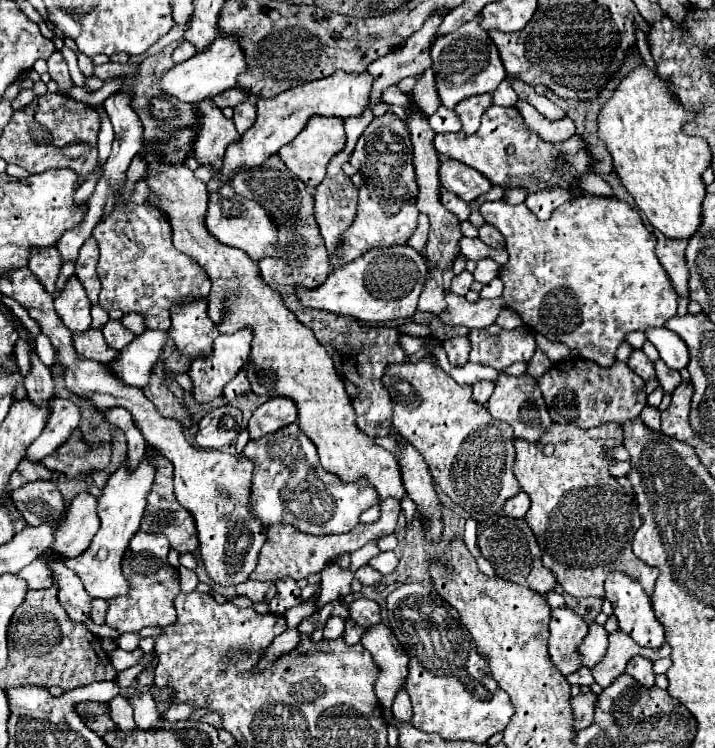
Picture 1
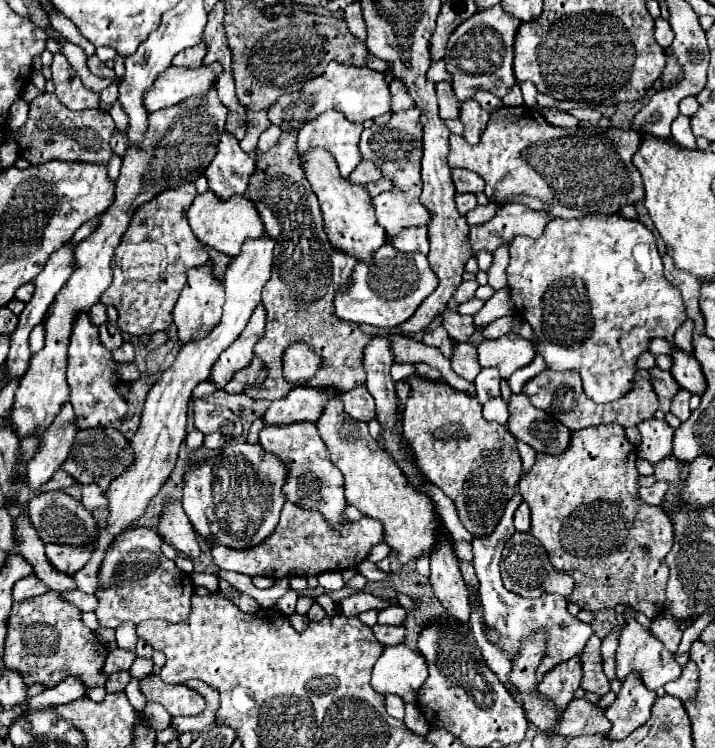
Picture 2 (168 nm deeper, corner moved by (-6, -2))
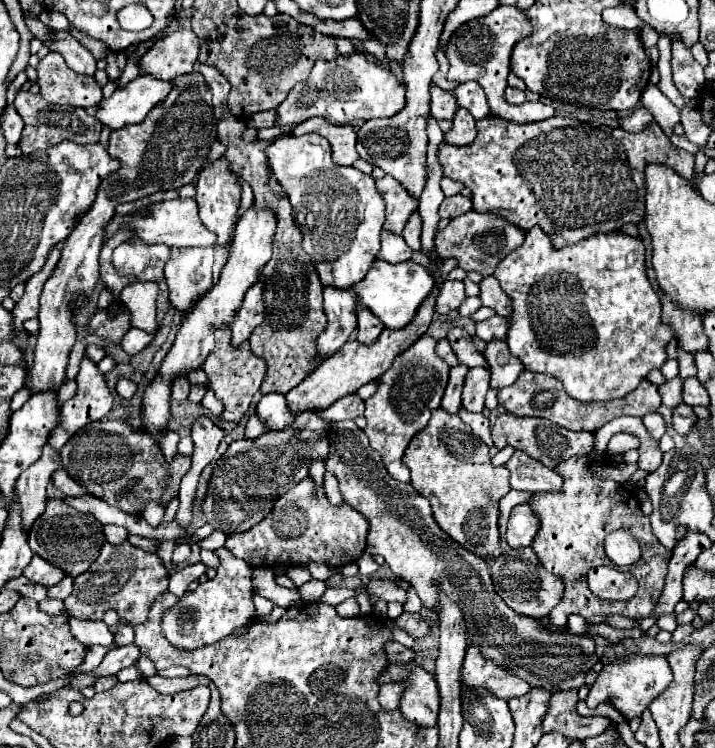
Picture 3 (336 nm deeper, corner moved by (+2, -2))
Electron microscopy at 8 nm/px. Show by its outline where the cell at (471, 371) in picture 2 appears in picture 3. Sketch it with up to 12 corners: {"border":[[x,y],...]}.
{"border":[[467,366],[451,368],[441,408],[457,414],[461,408],[461,386]]}

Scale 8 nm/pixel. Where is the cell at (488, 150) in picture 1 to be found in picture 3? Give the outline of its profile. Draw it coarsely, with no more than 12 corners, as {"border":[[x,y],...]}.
{"border":[[477,120],[439,146],[473,210],[555,248],[645,218],[645,166],[693,176],[641,132]]}

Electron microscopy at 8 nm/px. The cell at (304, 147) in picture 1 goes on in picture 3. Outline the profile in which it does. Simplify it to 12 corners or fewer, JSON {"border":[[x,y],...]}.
{"border":[[325,118],[301,122],[295,136],[317,132],[329,140],[333,162],[353,166],[357,134]]}

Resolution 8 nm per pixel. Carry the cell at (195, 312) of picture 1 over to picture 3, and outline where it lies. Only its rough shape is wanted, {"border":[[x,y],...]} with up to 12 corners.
{"border":[[171,248],[169,300],[181,312],[213,286],[213,248]]}

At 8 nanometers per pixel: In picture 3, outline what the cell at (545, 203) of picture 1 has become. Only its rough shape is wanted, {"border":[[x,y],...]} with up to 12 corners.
{"border":[[475,210],[435,234],[439,258],[491,276],[521,246],[517,226]]}

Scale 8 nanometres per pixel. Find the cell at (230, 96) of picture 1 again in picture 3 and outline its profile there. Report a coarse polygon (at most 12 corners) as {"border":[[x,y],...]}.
{"border":[[201,72],[109,136],[119,170],[41,292],[31,392],[65,382],[75,294],[99,280],[115,206],[189,184],[217,140]]}

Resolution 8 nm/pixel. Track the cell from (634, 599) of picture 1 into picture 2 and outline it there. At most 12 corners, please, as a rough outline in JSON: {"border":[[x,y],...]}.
{"border":[[625,606],[617,676],[657,690],[681,676],[675,656]]}

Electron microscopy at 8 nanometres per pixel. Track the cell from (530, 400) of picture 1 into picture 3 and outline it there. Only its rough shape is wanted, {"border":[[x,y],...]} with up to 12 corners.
{"border":[[503,412],[493,424],[497,450],[513,446],[555,468],[593,450],[591,432],[545,418]]}

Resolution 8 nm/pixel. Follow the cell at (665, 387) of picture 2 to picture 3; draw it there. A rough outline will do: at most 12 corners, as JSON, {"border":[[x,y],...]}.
{"border":[[667,380],[661,390],[663,404],[675,408],[683,402],[683,380]]}

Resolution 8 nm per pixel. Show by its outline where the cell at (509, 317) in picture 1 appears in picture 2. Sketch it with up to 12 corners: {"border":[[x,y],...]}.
{"border":[[497,318],[483,330],[485,338],[501,338],[511,332],[513,318]]}

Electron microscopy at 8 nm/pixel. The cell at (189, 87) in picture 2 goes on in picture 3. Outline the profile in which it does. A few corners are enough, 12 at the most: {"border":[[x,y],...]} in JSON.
{"border":[[137,76],[95,116],[111,130],[137,124],[171,82]]}

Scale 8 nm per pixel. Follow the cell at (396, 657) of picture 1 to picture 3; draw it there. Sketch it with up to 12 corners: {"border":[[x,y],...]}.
{"border":[[415,662],[387,666],[381,684],[405,682],[403,716],[437,726],[439,688]]}

